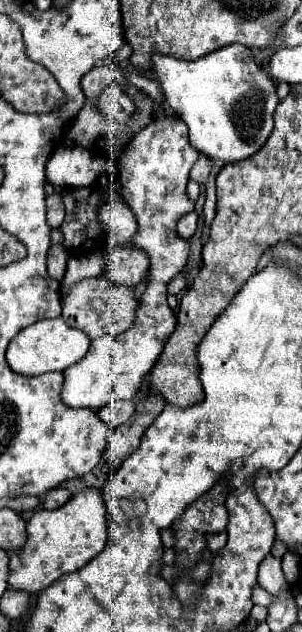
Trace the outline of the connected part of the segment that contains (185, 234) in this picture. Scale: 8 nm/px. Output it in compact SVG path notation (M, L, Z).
M189 212L189 214L185 214L185 216L179 218L177 232L179 232L179 236L183 240L189 240L195 234L195 230L197 230L197 214L195 212Z

